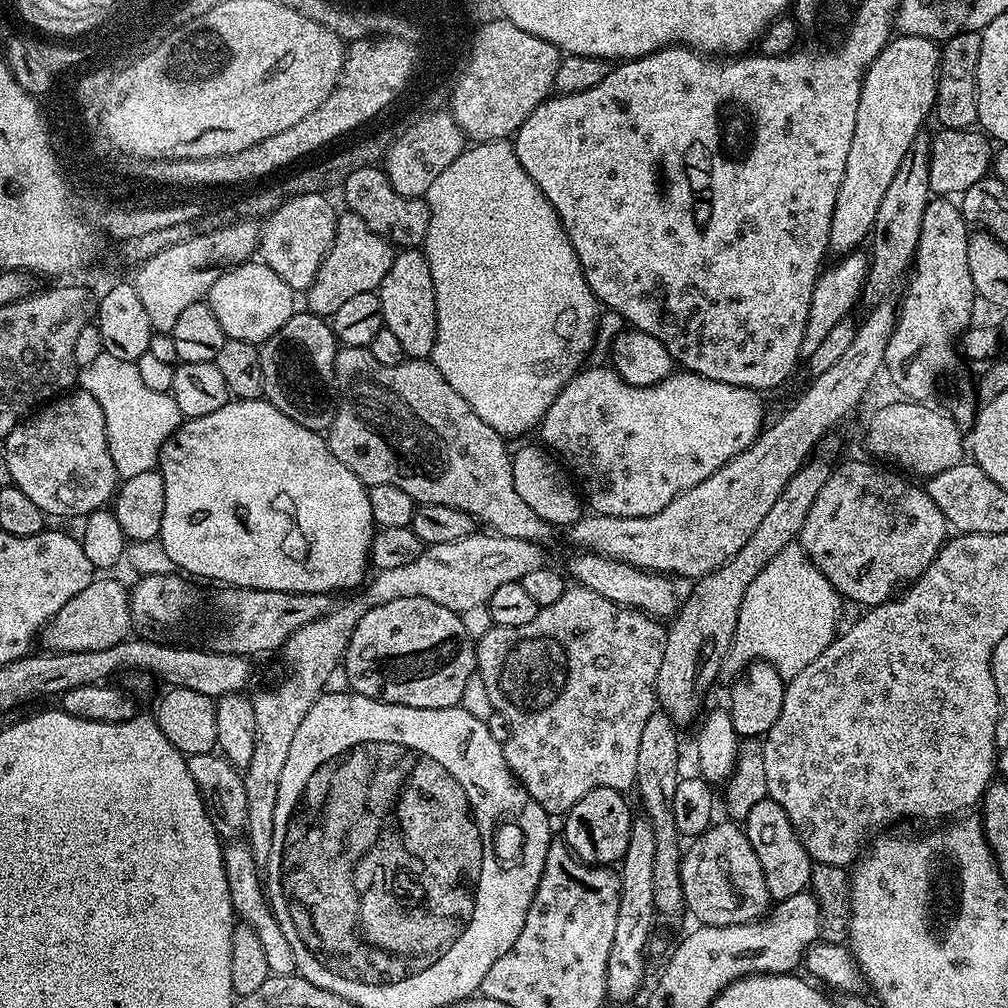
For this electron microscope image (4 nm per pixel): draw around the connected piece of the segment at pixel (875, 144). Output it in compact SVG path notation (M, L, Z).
M900 34L889 40L864 73L864 79L860 82L858 118L854 121L854 139L850 141L850 151L846 153L846 170L842 174L842 186L838 186L838 202L834 202L834 214L830 218L829 253L837 257L847 256L857 251L863 240L865 242L871 237L878 206L885 197L886 189L893 181L902 158L910 150L915 136L922 132L924 119L933 115L936 83L940 77L940 50L941 45L930 38Z

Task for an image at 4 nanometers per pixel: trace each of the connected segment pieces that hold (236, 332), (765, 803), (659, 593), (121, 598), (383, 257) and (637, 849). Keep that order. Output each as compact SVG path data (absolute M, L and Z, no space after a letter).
M245 262L236 264L222 273L218 282L209 290L206 302L210 310L214 310L214 318L222 326L225 337L230 340L241 340L250 342L257 346L263 345L265 340L269 340L282 326L286 326L292 313L297 311L297 297L290 286L270 270L262 262Z
M767 799L756 803L743 820L742 827L750 838L750 846L754 846L754 854L758 854L758 862L766 878L766 890L773 901L790 898L811 885L814 862L809 858L804 843L796 836L790 818L786 818L786 810L782 810L778 802Z
M581 551L576 555L580 556L569 562L567 575L572 575L576 579L573 581L579 587L594 590L594 594L602 594L602 598L610 598L610 602L620 604L624 608L636 608L653 618L675 617L678 611L678 596L676 600L676 588L667 575L635 568L626 562L599 556L597 552Z
M94 578L82 594L74 594L58 614L42 629L45 649L53 652L78 652L80 650L106 650L118 642L129 639L128 628L133 627L130 592L116 580Z
M341 211L336 218L336 241L330 246L314 282L306 289L307 311L331 318L334 310L342 307L349 298L354 298L354 294L376 292L382 278L386 278L390 270L393 255L393 245L374 234L374 230L370 230L370 226L366 226L358 214Z
M646 818L633 819L630 842L618 868L620 897L618 898L618 926L614 926L614 939L610 945L610 958L606 962L607 999L632 1000L644 984L644 950L648 934L658 917L654 906L654 830Z

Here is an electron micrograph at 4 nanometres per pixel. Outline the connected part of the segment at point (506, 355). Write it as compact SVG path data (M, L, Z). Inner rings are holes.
M508 140L476 142L471 146L465 147L464 152L458 154L458 158L454 158L454 162L450 162L450 166L446 166L446 170L442 170L442 174L438 174L438 178L434 178L434 182L430 185L426 199L428 201L428 209L430 210L430 230L426 230L426 238L422 245L422 251L426 262L430 266L430 278L434 282L434 302L436 303L436 337L434 338L430 363L438 369L442 374L442 378L446 378L446 382L450 382L450 386L454 386L454 390L458 390L458 394L462 394L462 398L466 398L470 410L474 410L474 414L478 414L478 418L482 418L482 422L486 422L486 426L490 426L499 436L505 438L524 436L531 428L533 431L539 425L546 414L546 410L550 410L554 398L558 398L558 394L568 385L568 381L585 367L586 361L584 359L587 358L588 351L593 351L596 342L596 325L602 315L601 305L598 303L596 296L592 293L590 286L586 282L584 271L578 262L578 254L574 254L574 246L570 242L570 238L566 234L566 230L554 210L554 206L550 206L550 202L544 197L542 190L538 190L538 186L532 181L530 174L526 174L526 170L522 170L522 162L518 162L518 154L516 153L515 147Z

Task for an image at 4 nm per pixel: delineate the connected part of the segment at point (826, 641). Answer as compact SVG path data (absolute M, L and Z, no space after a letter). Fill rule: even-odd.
M799 543L787 544L766 562L766 570L750 582L742 598L734 638L720 667L721 677L735 678L748 665L767 660L785 682L792 680L836 639L841 627L840 604L840 593L830 586L826 574L814 566Z

